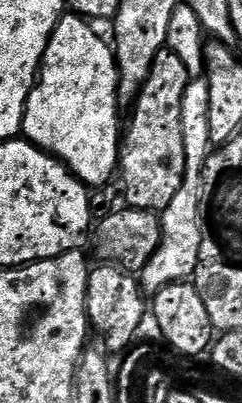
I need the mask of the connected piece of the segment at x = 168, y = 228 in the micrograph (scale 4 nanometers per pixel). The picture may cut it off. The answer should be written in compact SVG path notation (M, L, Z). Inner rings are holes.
M203 78L190 79L187 90L183 90L183 158L185 159L185 173L183 174L183 186L175 190L175 198L160 213L161 217L161 241L159 250L147 262L147 266L141 269L139 279L141 287L146 293L156 294L172 284L188 281L197 269L199 262L199 246L203 246L203 226L201 225L201 207L203 206L203 170L207 166L207 158L212 154L215 145L211 142L211 90L209 84Z

